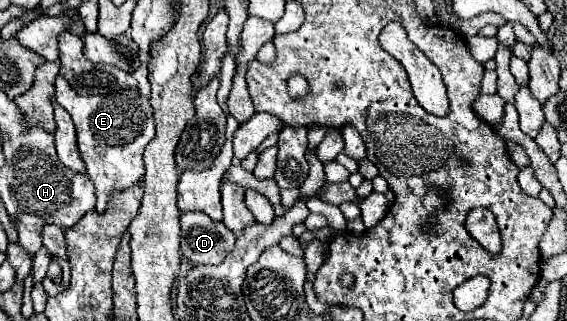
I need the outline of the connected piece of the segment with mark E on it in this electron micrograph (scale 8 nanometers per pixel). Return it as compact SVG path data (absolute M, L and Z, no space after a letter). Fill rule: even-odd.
M63 76L55 78L55 98L75 122L77 146L87 164L87 176L97 190L95 208L103 212L111 190L129 188L145 174L143 150L155 134L151 104L137 90L129 90L129 100L117 96L79 96Z

